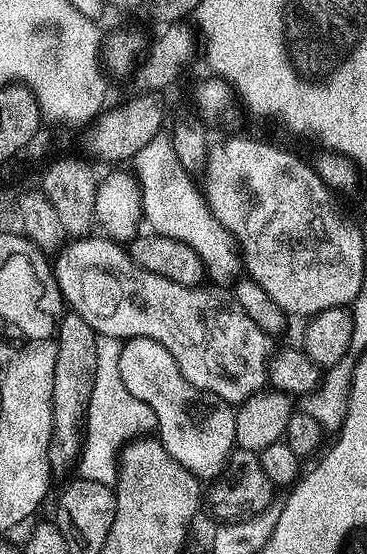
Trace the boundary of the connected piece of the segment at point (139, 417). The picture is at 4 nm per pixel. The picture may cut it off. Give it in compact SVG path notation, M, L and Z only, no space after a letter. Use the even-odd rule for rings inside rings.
M97 335L97 374L93 382L93 394L89 398L89 410L85 421L83 450L79 454L77 472L89 482L114 485L117 461L124 446L142 434L156 431L155 415L141 398L133 398L121 382L121 370L117 370L117 358L121 358L122 343L112 336Z

